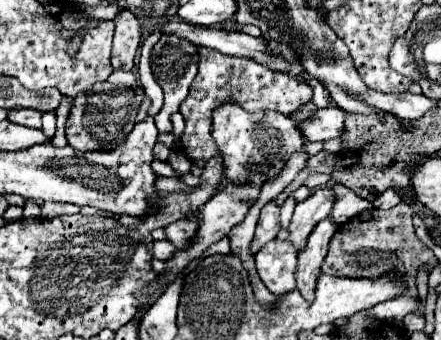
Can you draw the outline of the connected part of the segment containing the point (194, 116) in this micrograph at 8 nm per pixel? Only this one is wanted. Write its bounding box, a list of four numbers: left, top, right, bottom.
[180,47,312,165]

